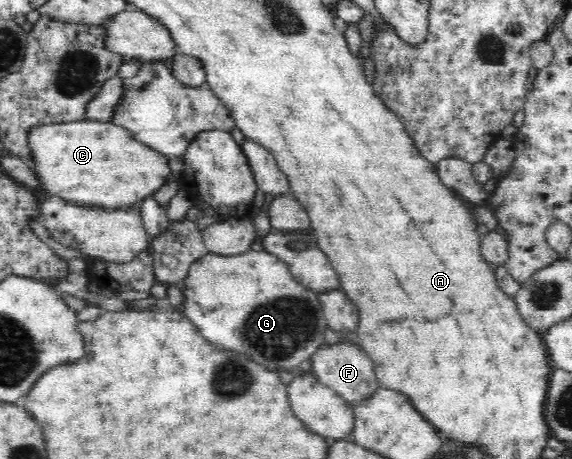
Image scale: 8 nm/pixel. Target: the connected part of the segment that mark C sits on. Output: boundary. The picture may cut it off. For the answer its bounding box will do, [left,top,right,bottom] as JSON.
[28,121,172,210]

